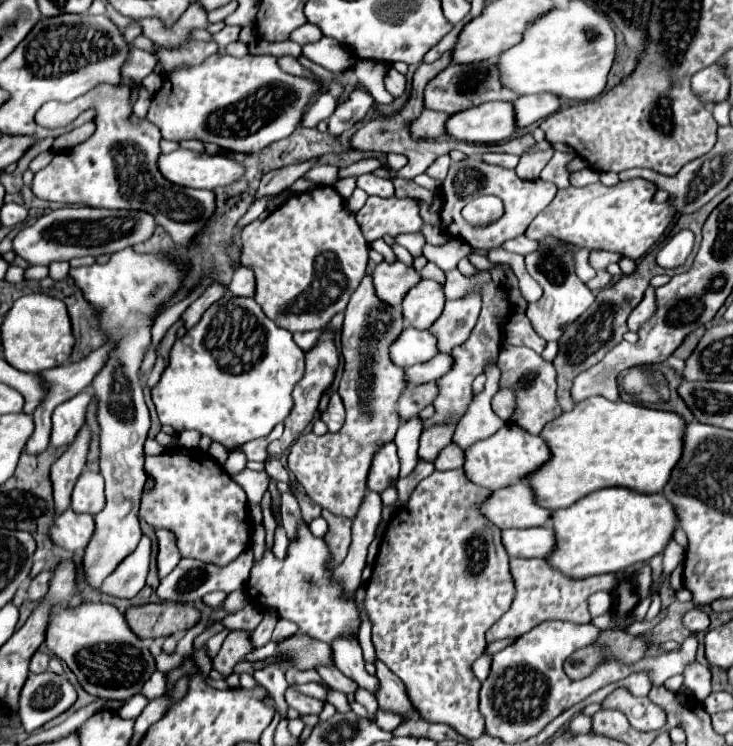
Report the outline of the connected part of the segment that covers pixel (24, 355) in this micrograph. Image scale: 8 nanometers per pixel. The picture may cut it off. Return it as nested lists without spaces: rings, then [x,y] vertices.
[[[27,294],[15,300],[1,324],[1,340],[5,360],[21,372],[43,372],[69,360],[73,348],[71,322],[61,300],[47,294]]]

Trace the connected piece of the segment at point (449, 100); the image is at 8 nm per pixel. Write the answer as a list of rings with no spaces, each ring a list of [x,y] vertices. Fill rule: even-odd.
[[[485,60],[477,64],[467,64],[467,66],[457,66],[449,64],[443,72],[439,72],[435,78],[431,78],[425,86],[423,92],[423,104],[429,110],[435,112],[447,112],[455,114],[459,110],[467,110],[471,106],[479,106],[489,100],[507,100],[513,102],[517,96],[505,88],[501,88],[497,80],[497,70],[495,70],[495,60]]]

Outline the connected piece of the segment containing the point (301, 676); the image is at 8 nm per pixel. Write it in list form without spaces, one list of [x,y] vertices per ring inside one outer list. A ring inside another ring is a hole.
[[[287,668],[285,671],[285,678],[289,686],[301,685],[309,681],[315,681],[324,684],[327,689],[330,690],[316,670],[300,671],[295,670],[294,668]]]

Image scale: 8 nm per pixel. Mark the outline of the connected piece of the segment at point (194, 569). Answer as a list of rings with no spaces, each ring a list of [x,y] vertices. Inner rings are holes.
[[[247,548],[247,552],[241,552],[241,556],[237,560],[233,560],[231,564],[217,568],[215,564],[203,564],[199,560],[191,560],[191,558],[183,558],[175,570],[165,576],[157,588],[157,594],[161,596],[161,600],[171,602],[171,604],[185,604],[185,602],[195,602],[201,600],[205,594],[215,592],[215,590],[223,590],[223,592],[233,592],[237,588],[243,588],[249,580],[249,570],[253,564],[253,552],[251,548]]]

